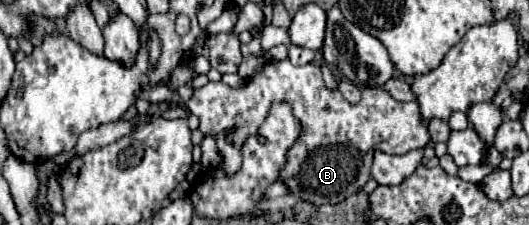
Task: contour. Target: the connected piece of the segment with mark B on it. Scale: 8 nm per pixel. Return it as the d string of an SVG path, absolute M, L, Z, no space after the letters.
M271 59L241 87L209 81L207 85L195 89L187 101L167 85L147 91L147 95L151 103L165 99L197 115L201 121L199 131L203 135L217 137L221 131L231 131L225 141L235 145L235 149L241 149L247 137L259 135L259 127L267 119L273 103L287 101L293 109L293 117L301 125L301 135L287 151L287 161L279 173L279 181L285 183L291 195L317 207L327 203L337 205L359 193L371 179L375 151L403 155L429 143L429 133L427 127L421 127L421 113L415 101L401 103L395 101L383 87L365 87L361 101L353 105L339 91L325 87L321 69L313 63L293 65L289 59Z

